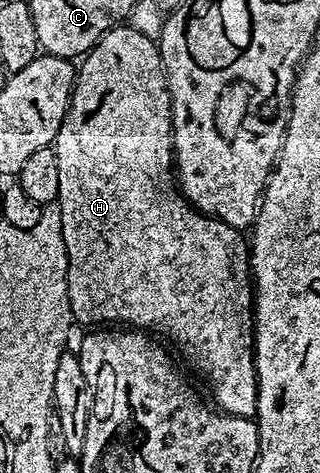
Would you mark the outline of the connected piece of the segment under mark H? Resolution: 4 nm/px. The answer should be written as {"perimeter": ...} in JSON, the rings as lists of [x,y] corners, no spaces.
{"perimeter":[[[128,26],[111,28],[97,39],[97,47],[86,52],[80,64],[69,109],[51,145],[57,159],[59,194],[55,202],[61,207],[59,240],[61,236],[65,243],[65,281],[72,319],[93,324],[89,326],[110,320],[113,326],[132,326],[174,340],[213,387],[212,403],[220,411],[229,416],[256,417],[250,249],[241,241],[238,229],[204,216],[175,187],[173,111],[158,41]]]}

